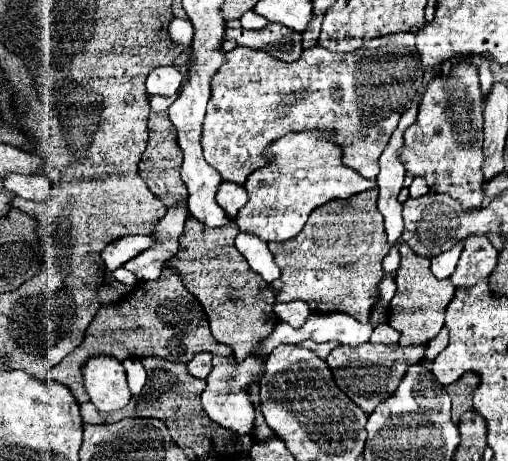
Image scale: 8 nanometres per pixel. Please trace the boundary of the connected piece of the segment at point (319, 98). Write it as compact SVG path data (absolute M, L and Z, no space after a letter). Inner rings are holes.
M315 44L307 48L295 62L281 62L265 50L253 50L235 46L225 54L225 64L215 72L211 80L211 100L203 124L203 156L221 174L223 180L245 184L247 176L267 164L263 148L279 140L289 132L331 128L337 132L335 142L343 146L343 160L347 166L357 170L363 178L375 178L379 172L377 160L383 152L383 138L367 138L367 134L351 134L351 130L363 130L367 122L355 122L355 86L363 86L363 50L349 54L335 54Z

